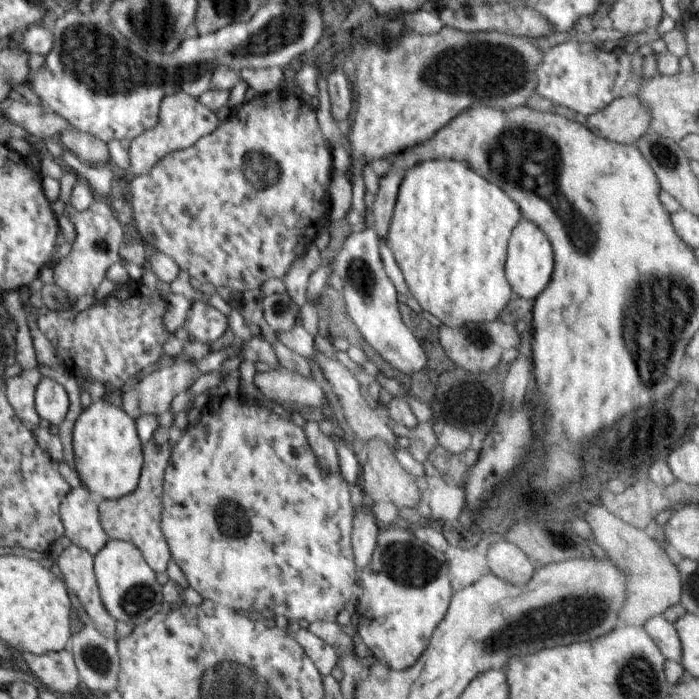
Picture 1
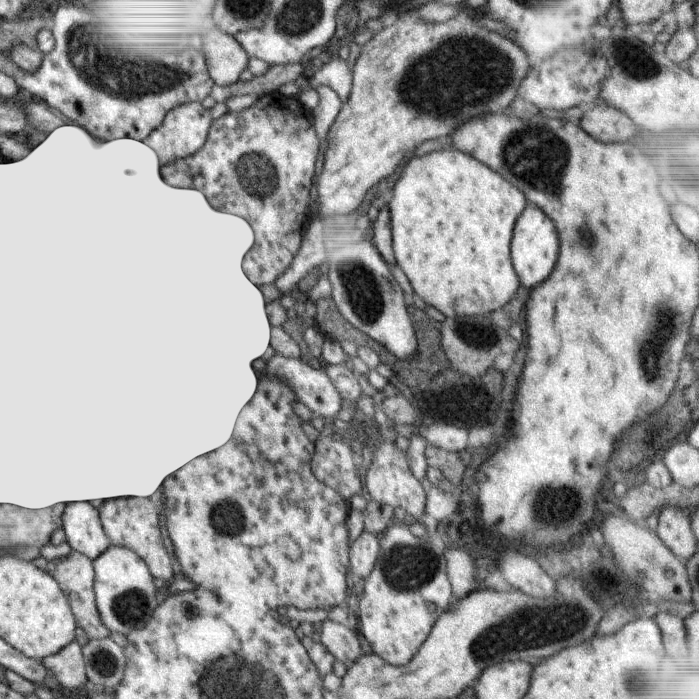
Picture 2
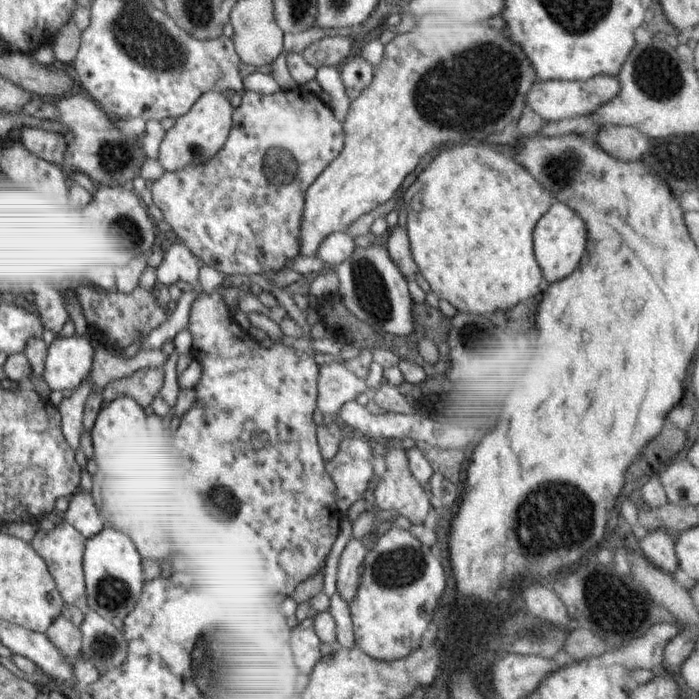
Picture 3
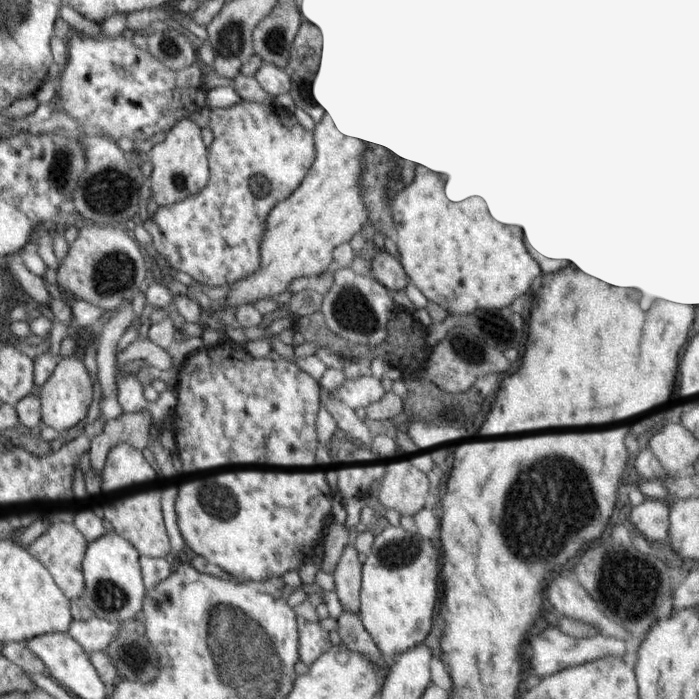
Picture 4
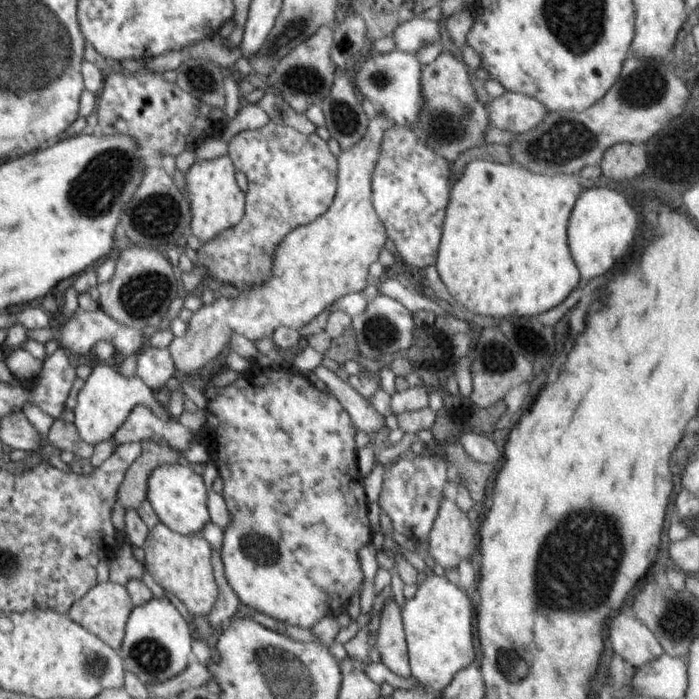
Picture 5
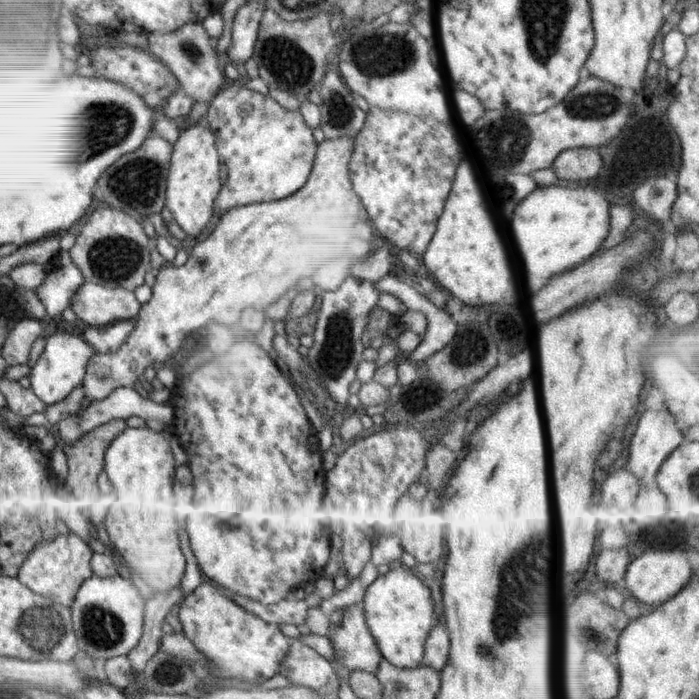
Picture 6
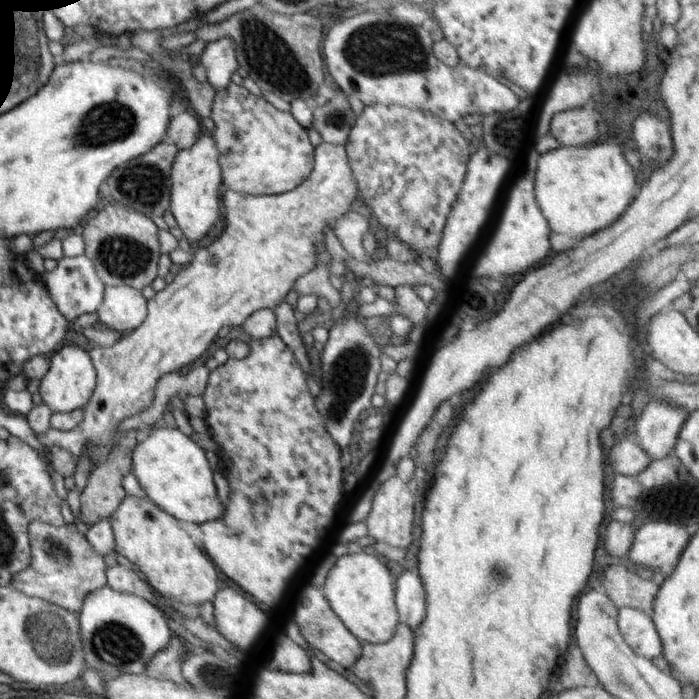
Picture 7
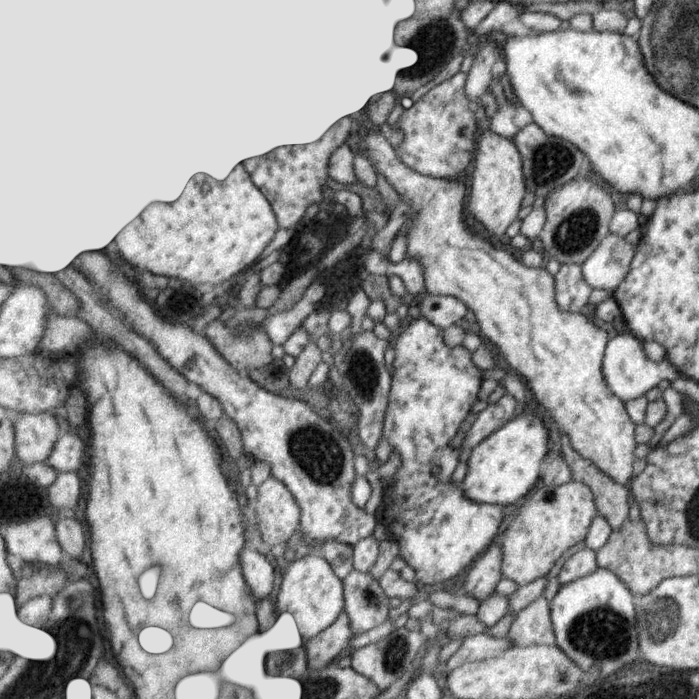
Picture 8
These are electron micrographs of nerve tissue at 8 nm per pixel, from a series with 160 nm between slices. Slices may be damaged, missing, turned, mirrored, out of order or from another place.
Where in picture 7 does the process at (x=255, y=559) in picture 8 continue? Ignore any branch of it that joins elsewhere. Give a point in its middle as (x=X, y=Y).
(x=410, y=592)

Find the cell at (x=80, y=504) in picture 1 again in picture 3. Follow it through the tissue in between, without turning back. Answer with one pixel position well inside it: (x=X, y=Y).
(x=82, y=515)

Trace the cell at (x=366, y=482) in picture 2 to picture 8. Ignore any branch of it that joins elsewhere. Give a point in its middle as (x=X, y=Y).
(x=278, y=518)

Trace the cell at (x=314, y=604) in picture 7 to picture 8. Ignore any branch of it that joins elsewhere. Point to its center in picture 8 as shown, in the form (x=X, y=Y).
(x=320, y=651)

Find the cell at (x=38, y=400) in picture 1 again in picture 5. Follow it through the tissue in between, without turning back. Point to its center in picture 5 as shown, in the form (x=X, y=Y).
(x=108, y=398)

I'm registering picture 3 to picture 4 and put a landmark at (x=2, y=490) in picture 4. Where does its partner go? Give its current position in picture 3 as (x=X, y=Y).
(x=0, y=435)

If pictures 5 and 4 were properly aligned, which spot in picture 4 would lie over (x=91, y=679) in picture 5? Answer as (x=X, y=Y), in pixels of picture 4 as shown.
(x=43, y=621)

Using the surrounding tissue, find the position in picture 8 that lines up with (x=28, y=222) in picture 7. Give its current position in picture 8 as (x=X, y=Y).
(x=664, y=205)

